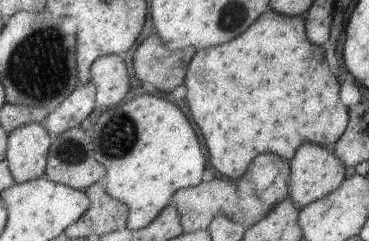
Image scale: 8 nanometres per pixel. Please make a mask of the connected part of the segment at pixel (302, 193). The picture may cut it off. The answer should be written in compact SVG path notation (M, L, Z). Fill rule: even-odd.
M303 142L289 160L290 174L288 177L288 198L297 207L302 208L308 203L335 191L344 180L345 167L331 152L331 148Z

